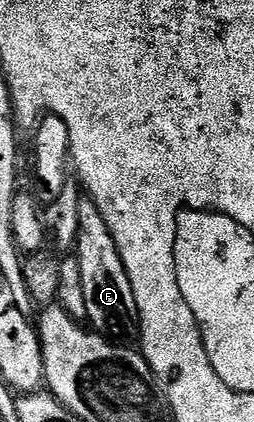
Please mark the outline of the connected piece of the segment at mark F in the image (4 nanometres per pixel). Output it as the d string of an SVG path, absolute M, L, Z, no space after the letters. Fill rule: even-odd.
M86 195L80 196L79 202L81 231L75 241L73 259L81 267L81 291L85 295L87 321L94 332L101 333L108 339L131 339L127 337L134 333L136 336L140 332L139 308L133 299L133 283L129 283L121 251L117 251L109 223L105 223L97 203L93 203Z

